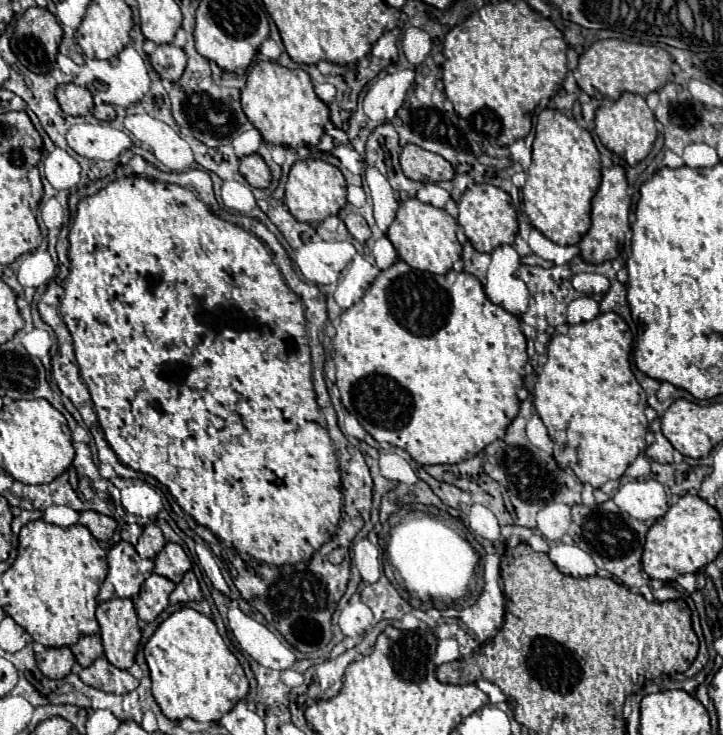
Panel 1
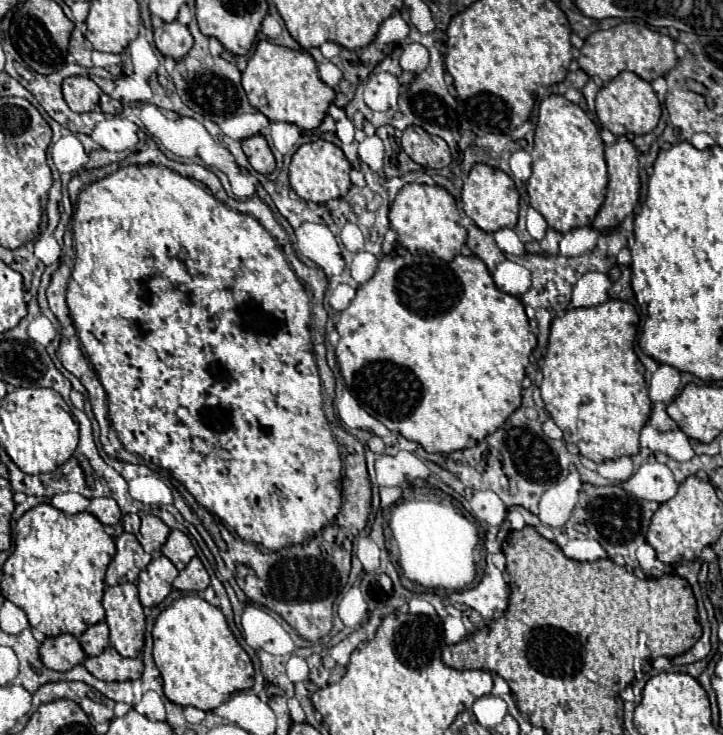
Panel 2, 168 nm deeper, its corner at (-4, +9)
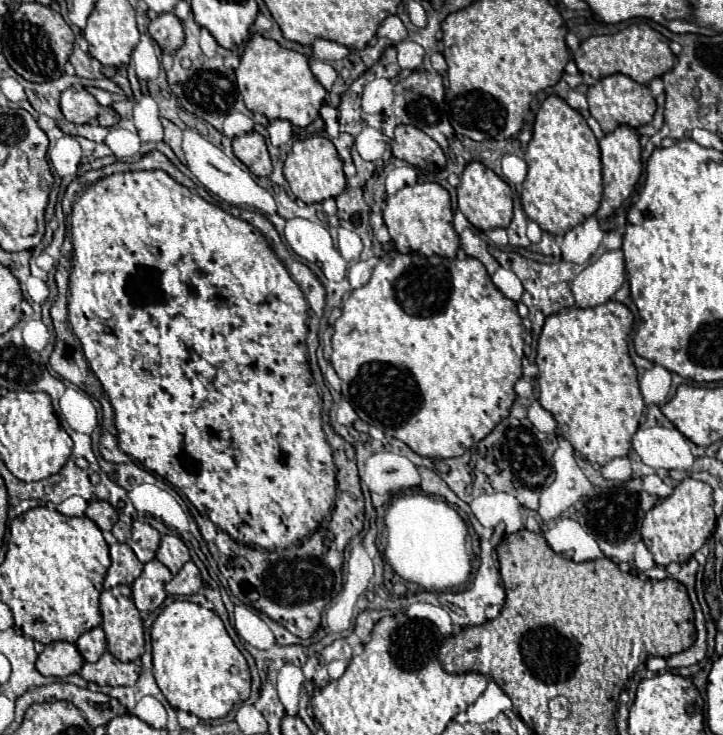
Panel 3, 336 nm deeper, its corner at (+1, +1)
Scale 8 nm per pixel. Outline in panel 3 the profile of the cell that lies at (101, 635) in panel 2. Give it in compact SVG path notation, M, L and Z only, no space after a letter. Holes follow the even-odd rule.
M95 627L95 629L87 631L87 633L83 633L77 639L77 649L79 649L79 653L83 655L85 661L95 663L107 651L107 641L105 641L103 629Z

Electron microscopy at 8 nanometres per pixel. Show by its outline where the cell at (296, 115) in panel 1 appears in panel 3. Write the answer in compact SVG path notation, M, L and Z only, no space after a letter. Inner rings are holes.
M259 33L251 35L251 39L247 41L235 75L239 93L243 95L247 109L253 113L263 113L269 121L287 119L297 127L307 127L319 117L319 107L327 97L327 91L311 73L305 55L285 49L277 41L267 39Z

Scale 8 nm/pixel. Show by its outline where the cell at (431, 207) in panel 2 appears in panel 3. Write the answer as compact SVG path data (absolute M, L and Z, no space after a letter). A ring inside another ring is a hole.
M415 183L387 195L383 219L389 235L401 253L419 251L423 255L441 255L453 259L459 249L459 235L453 229L453 209L449 191L439 183Z

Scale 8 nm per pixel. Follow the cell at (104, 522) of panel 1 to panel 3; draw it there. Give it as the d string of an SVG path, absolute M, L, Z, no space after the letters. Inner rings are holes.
M91 501L85 515L93 519L101 531L111 531L111 527L117 523L117 513L107 501Z

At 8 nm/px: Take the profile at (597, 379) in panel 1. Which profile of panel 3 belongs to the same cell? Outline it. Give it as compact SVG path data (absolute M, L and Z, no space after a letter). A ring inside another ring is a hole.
M611 299L597 307L571 307L567 313L549 315L537 341L541 407L553 413L557 435L571 441L577 453L601 467L629 453L631 437L645 409L637 369L627 347L631 327L631 311Z

